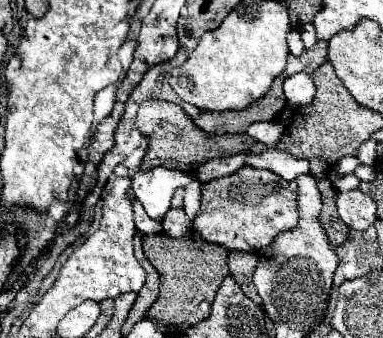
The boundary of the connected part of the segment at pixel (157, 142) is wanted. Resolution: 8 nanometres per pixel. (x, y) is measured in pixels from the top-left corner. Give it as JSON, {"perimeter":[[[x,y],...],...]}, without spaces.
{"perimeter":[[[145,101],[139,107],[135,125],[149,139],[147,153],[141,161],[141,171],[161,165],[161,167],[177,169],[183,173],[197,173],[197,167],[201,163],[207,163],[209,159],[215,159],[215,157],[221,159],[221,157],[249,151],[249,147],[253,145],[253,139],[247,133],[243,133],[243,135],[231,135],[231,133],[209,135],[209,133],[201,131],[199,127],[195,127],[193,119],[179,105],[167,103],[167,101]]]}

